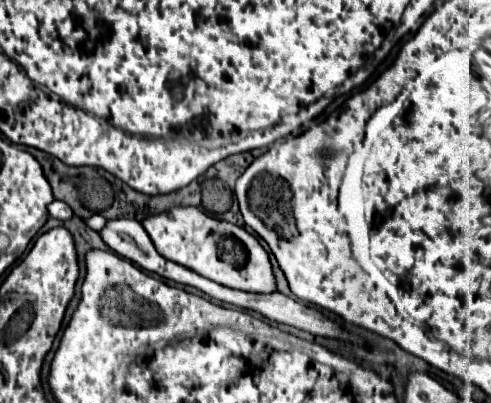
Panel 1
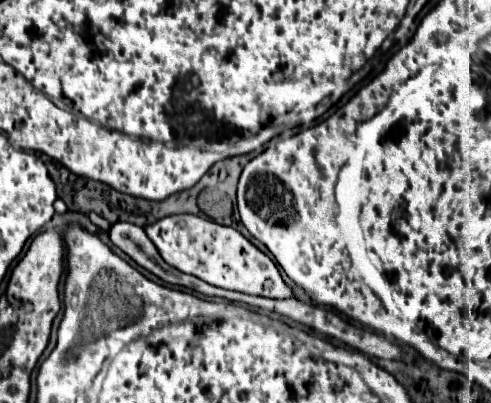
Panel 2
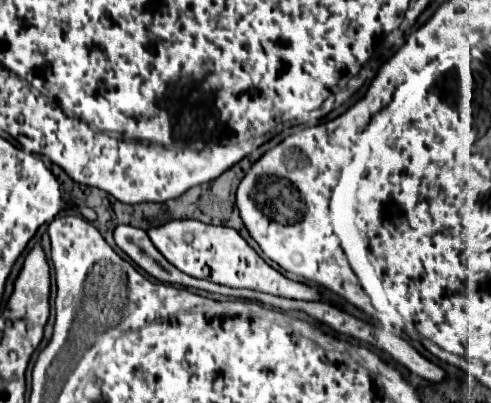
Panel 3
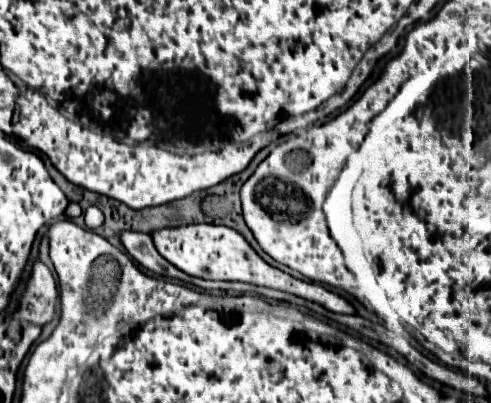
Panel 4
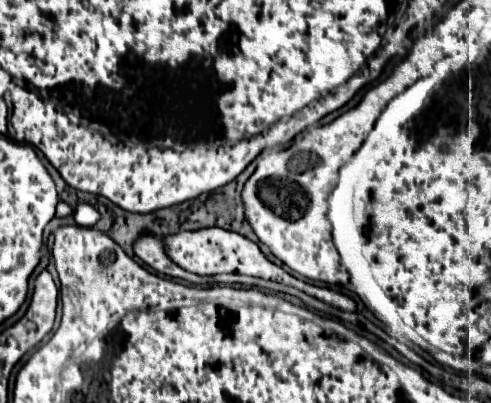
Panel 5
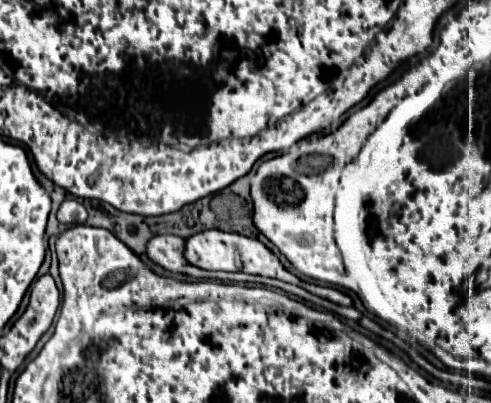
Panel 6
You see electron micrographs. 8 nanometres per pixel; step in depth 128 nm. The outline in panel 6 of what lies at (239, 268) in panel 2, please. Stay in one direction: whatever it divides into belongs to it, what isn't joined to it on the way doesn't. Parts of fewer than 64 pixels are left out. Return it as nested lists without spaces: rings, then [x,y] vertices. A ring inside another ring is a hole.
[[[204,230],[200,234],[194,234],[186,240],[186,252],[184,252],[186,260],[202,270],[226,270],[226,272],[246,272],[246,274],[258,274],[258,276],[268,276],[268,278],[278,278],[282,282],[290,282],[296,286],[302,286],[304,290],[320,296],[320,298],[328,298],[330,302],[342,304],[342,306],[352,306],[350,296],[346,296],[344,292],[330,288],[330,286],[318,286],[318,284],[310,284],[310,282],[302,282],[298,276],[294,276],[292,272],[288,272],[282,262],[276,258],[274,252],[270,252],[260,240],[256,238],[248,238],[236,232],[222,232],[222,230]]]

